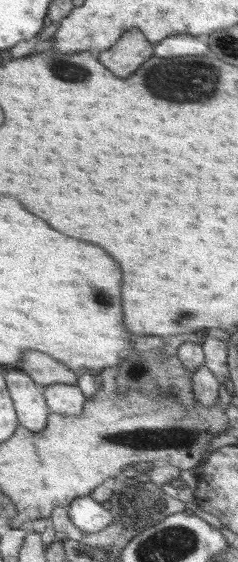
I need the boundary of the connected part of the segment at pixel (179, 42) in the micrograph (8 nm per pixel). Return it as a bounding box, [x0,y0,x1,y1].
[156,35,209,57]

